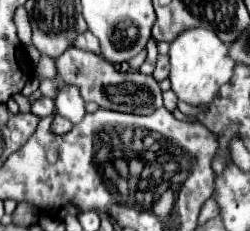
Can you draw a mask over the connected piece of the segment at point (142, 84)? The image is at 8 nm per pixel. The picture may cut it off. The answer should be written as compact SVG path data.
M68 47L62 55L58 55L54 59L54 63L56 63L60 81L66 85L76 85L80 89L84 101L94 101L104 109L114 109L114 111L122 111L122 113L138 113L138 115L150 115L158 107L162 107L162 91L150 75L120 73L106 59L102 59L90 51L76 49L76 47Z

